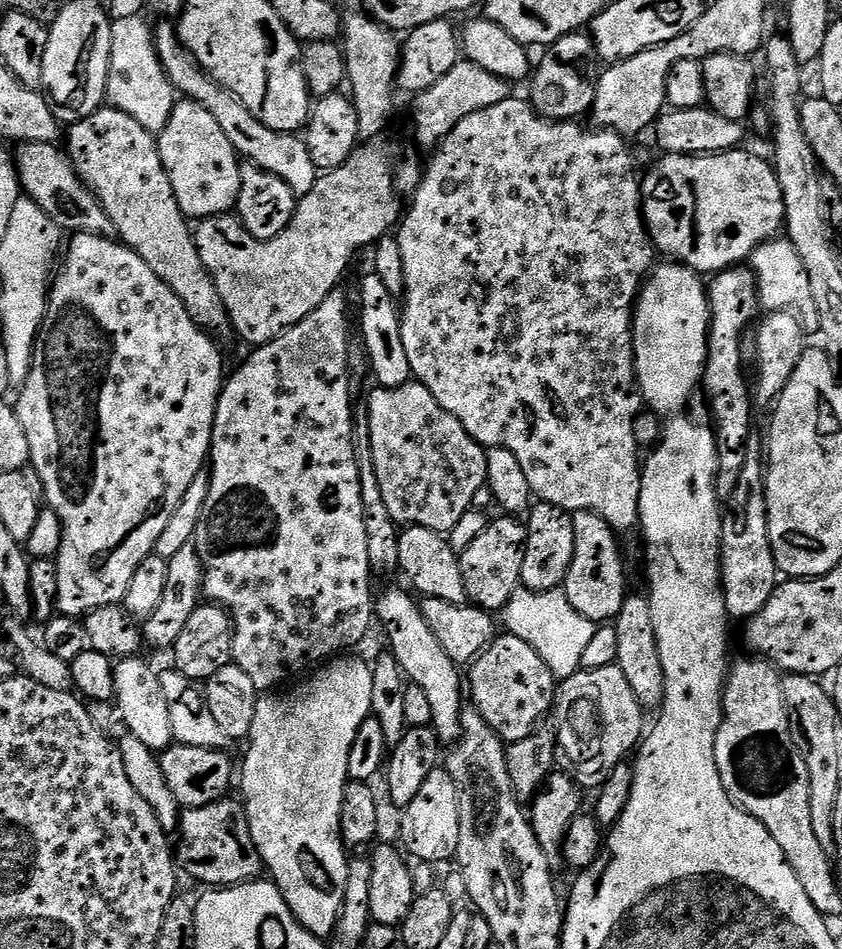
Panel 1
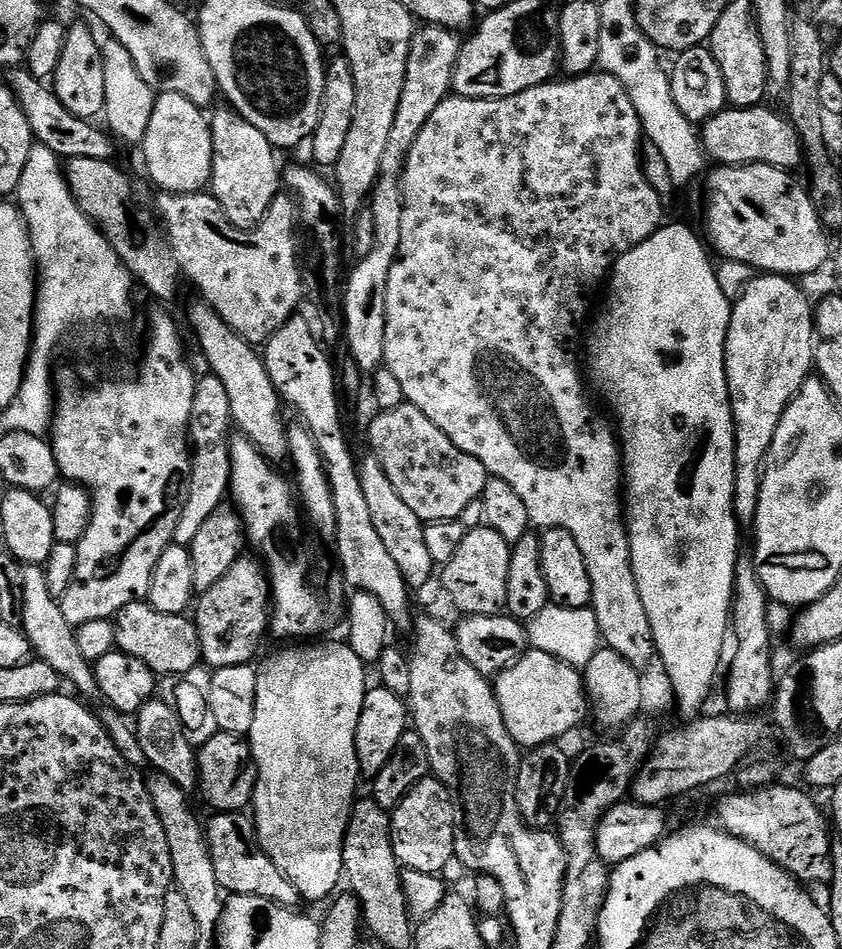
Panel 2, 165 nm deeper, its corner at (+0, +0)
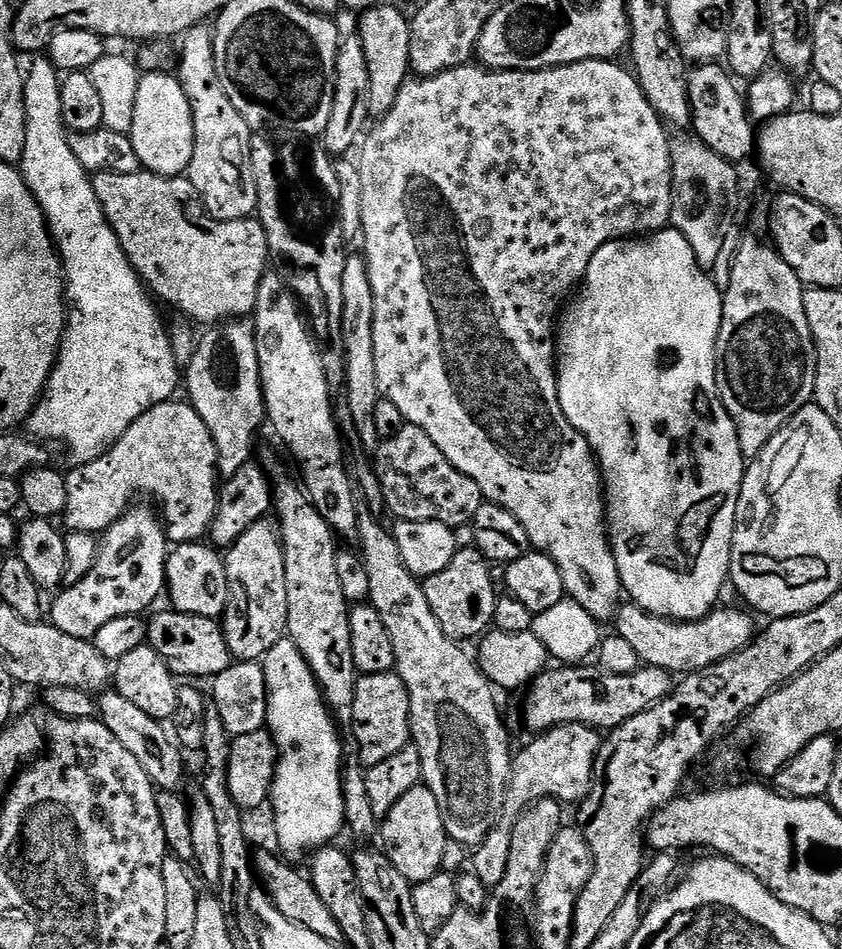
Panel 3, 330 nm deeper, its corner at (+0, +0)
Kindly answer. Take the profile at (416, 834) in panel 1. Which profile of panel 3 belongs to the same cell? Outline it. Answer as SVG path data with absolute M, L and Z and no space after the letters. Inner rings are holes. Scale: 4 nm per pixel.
M421 786L407 792L394 806L394 810L390 810L390 814L383 817L378 836L379 839L384 839L383 852L388 855L390 862L394 862L394 866L398 866L398 874L402 874L402 878L406 878L409 884L415 886L426 882L426 878L434 878L434 874L441 871L442 850L449 840L448 831L444 829L444 819L442 810L438 806L438 798L434 798L434 794L428 788Z

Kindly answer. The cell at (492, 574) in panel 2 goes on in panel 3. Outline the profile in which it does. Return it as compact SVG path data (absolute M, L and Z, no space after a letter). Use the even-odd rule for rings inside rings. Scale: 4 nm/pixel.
M460 546L457 547L454 558L450 558L450 566L446 566L446 570L438 570L438 574L423 581L426 602L430 602L434 618L438 618L442 630L451 640L475 641L493 627L498 591L492 581L492 571L493 565L481 554L479 548Z

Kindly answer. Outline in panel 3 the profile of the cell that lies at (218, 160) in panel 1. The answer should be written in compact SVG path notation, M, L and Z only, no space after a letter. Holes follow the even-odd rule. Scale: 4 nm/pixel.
M152 70L141 75L130 135L141 169L159 176L182 176L187 173L190 158L194 158L194 118L179 79L166 73Z

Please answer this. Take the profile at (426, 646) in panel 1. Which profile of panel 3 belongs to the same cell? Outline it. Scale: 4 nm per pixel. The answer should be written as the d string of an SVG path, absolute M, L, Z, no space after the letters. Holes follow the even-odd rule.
M265 271L264 281L258 286L254 313L266 420L269 425L272 423L277 438L300 463L300 472L304 475L302 487L314 502L318 514L326 518L337 537L355 537L361 509L356 508L358 492L353 477L349 469L348 472L344 469L346 444L336 423L334 396L328 391L324 357L309 325L306 320L304 325L300 317L300 308L287 282L272 271Z

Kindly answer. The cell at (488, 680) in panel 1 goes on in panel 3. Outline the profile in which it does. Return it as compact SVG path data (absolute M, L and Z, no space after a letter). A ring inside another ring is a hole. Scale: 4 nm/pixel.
M556 666L532 681L526 692L528 701L524 704L524 720L532 734L543 734L551 728L561 728L563 724L587 724L597 730L611 730L662 702L672 694L674 687L673 673L661 668L641 666L630 674L608 674L596 666L584 667L588 666Z

